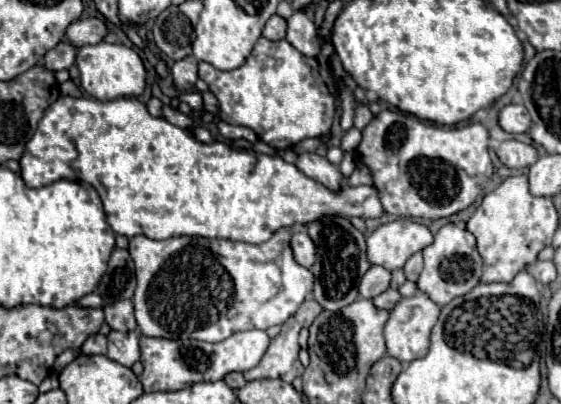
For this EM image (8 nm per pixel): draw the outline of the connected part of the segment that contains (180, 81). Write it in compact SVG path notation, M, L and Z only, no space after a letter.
M186 57L174 63L172 67L172 77L174 77L174 85L178 91L194 91L194 83L198 79L198 59L196 57Z

